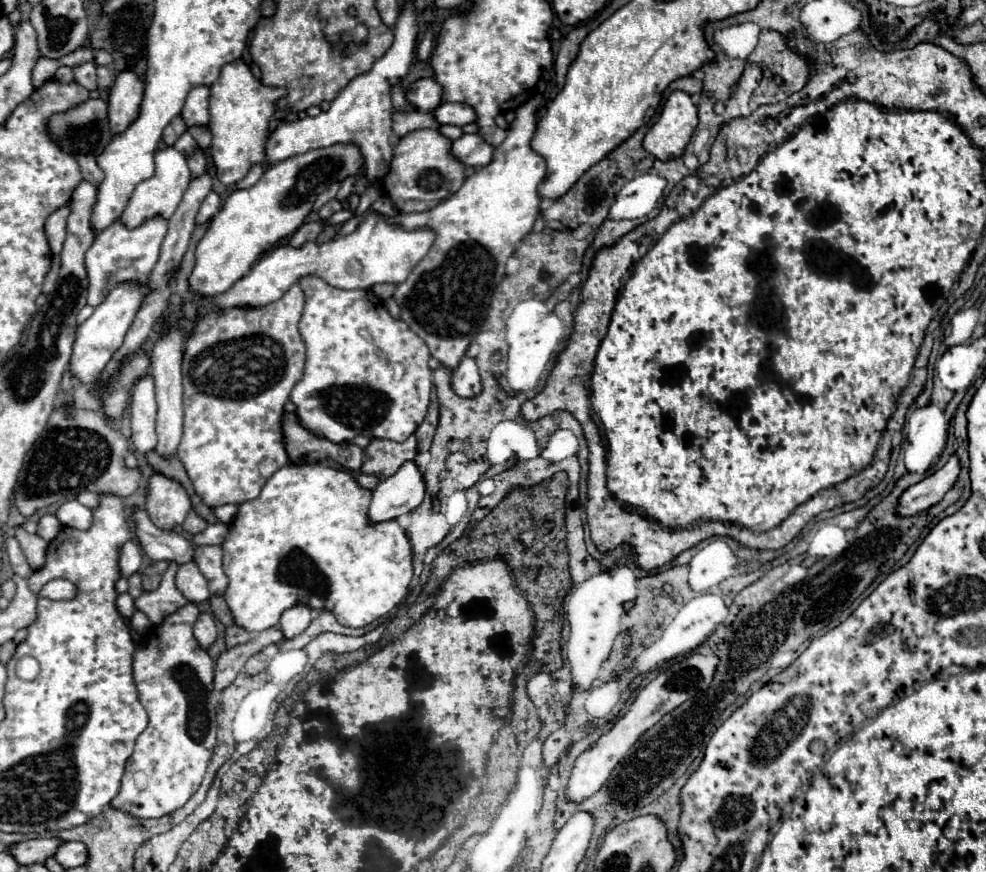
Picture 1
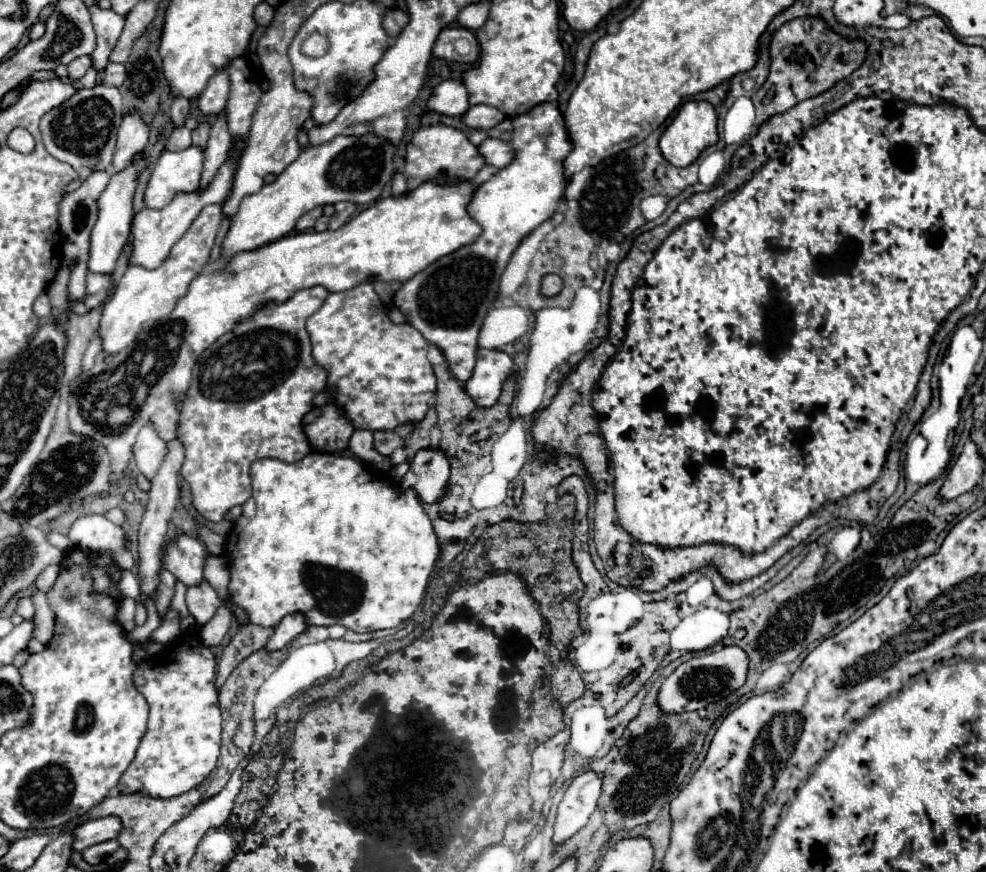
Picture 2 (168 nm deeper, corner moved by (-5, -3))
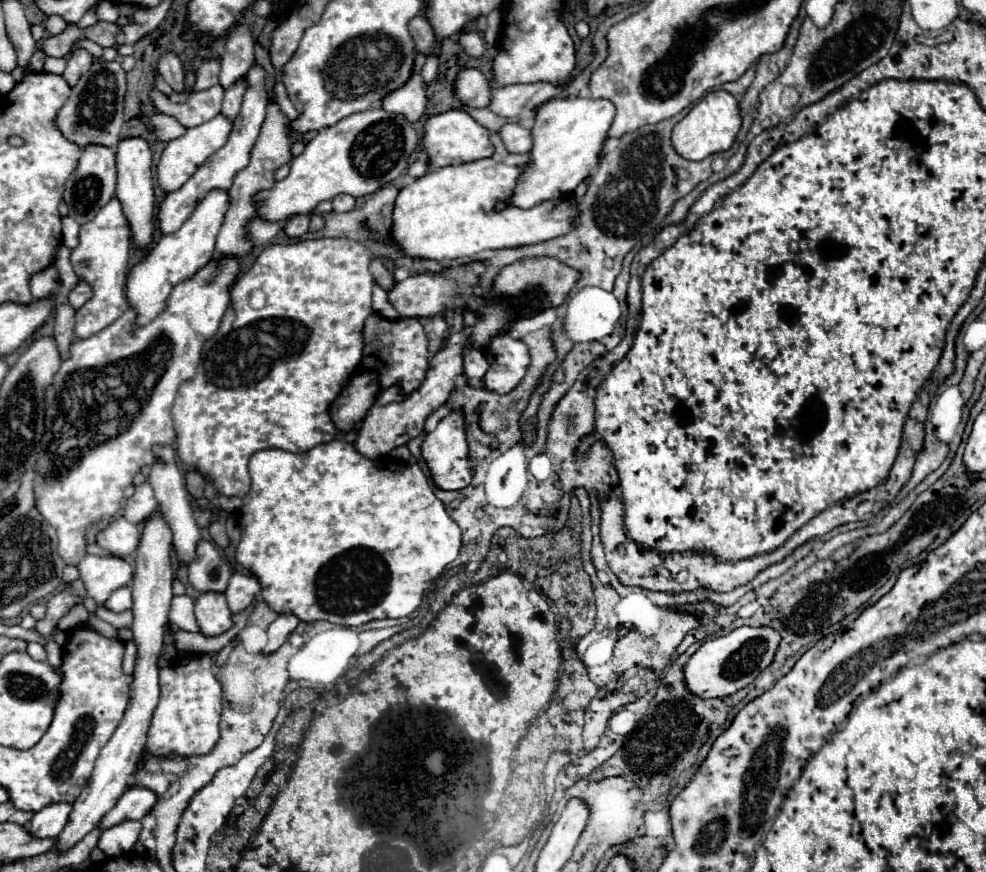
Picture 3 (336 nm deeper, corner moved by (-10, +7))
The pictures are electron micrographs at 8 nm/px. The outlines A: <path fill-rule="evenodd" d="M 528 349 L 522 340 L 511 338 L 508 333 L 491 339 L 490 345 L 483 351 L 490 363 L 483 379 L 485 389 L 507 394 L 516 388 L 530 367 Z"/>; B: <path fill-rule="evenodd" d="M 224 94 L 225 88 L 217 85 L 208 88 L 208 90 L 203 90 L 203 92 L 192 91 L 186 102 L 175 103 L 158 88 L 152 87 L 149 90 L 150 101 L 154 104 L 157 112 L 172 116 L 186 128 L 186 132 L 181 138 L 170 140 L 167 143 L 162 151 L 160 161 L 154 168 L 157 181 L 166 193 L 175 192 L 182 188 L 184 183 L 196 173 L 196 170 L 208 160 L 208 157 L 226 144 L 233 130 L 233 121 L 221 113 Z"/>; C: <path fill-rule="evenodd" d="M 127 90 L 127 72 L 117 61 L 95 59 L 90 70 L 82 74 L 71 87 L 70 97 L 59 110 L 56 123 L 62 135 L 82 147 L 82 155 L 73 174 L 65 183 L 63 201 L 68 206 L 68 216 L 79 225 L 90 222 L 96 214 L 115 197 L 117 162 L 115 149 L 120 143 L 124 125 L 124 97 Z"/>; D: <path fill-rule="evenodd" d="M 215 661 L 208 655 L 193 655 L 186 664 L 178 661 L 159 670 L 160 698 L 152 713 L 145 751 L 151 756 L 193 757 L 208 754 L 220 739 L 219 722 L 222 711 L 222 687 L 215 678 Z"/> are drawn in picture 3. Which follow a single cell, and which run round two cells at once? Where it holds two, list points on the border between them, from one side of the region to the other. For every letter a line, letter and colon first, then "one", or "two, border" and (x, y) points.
A: one
B: two, border (220, 113), (203, 122), (186, 129)
C: two, border (82, 147), (90, 143), (97, 143), (114, 149)
D: one

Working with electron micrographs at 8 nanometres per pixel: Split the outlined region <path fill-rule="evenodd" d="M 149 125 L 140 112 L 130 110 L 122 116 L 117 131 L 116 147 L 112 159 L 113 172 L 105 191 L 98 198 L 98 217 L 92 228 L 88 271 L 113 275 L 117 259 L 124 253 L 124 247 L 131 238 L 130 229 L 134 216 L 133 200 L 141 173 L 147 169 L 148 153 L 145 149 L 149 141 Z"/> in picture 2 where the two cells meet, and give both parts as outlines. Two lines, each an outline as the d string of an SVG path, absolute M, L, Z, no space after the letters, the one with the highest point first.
M130 110L122 116L117 131L116 147L112 159L113 172L124 171L132 165L133 155L146 151L149 141L149 125L140 112Z
M147 151L133 155L132 165L125 167L124 171L112 172L105 191L99 195L98 217L90 237L88 271L113 275L117 259L124 253L124 247L128 244L128 239L131 238L130 229L134 216L133 200L141 173L148 166L147 157Z

